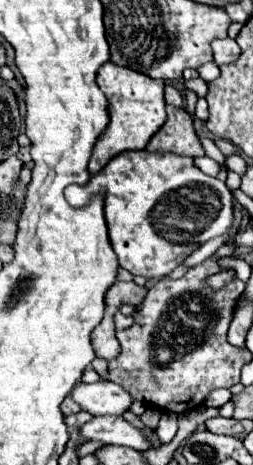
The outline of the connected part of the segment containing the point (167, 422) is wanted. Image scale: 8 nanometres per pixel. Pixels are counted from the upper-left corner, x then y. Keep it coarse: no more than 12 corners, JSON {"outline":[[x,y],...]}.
{"outline":[[162,412],[155,430],[162,444],[178,430],[178,414]]}

